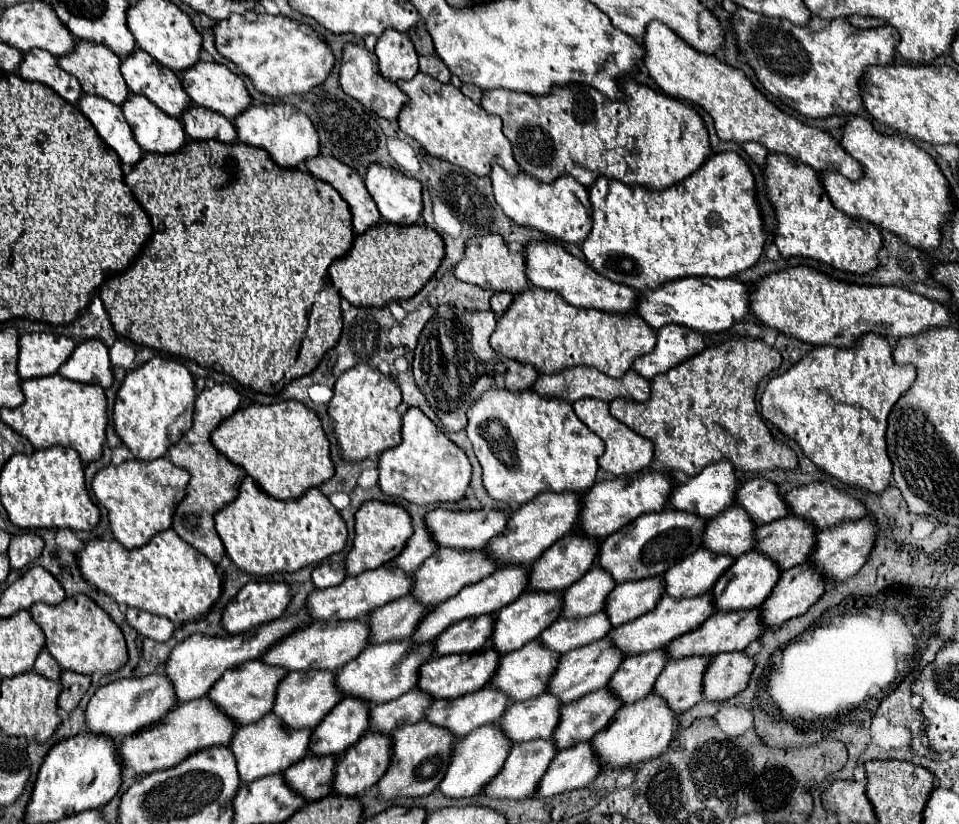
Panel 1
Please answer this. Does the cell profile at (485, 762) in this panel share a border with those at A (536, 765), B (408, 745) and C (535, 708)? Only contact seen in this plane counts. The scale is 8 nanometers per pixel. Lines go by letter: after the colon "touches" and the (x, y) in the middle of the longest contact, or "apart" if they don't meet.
A: touches (499, 770)
B: touches (447, 764)
C: touches (503, 733)

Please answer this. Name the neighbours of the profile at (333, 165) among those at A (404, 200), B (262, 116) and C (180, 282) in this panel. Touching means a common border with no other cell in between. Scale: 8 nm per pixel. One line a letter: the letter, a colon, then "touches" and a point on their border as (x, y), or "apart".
A: touches (372, 199)
B: touches (311, 158)
C: touches (339, 195)

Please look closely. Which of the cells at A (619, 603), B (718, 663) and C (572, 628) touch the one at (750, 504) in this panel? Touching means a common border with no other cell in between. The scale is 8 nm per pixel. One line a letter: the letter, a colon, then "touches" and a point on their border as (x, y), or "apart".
A: apart
B: apart
C: apart

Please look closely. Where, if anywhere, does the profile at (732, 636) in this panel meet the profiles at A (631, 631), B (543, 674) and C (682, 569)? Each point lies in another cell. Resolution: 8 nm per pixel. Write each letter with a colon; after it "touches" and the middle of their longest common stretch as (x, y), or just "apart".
A: touches (687, 631)
B: apart
C: apart

